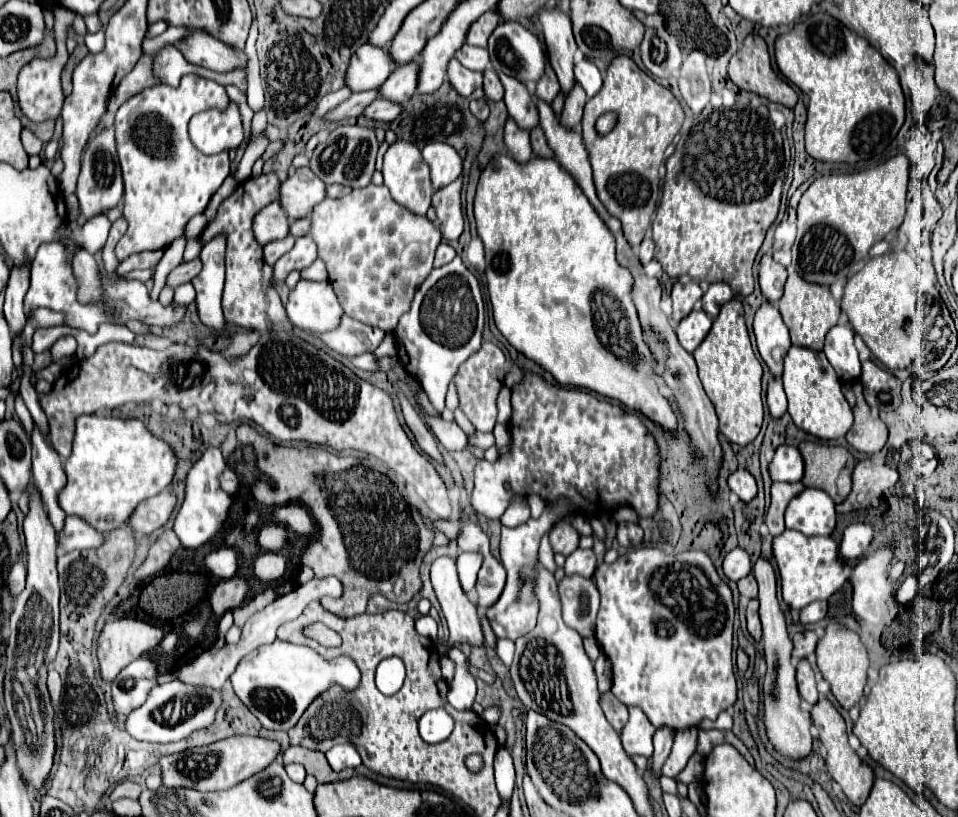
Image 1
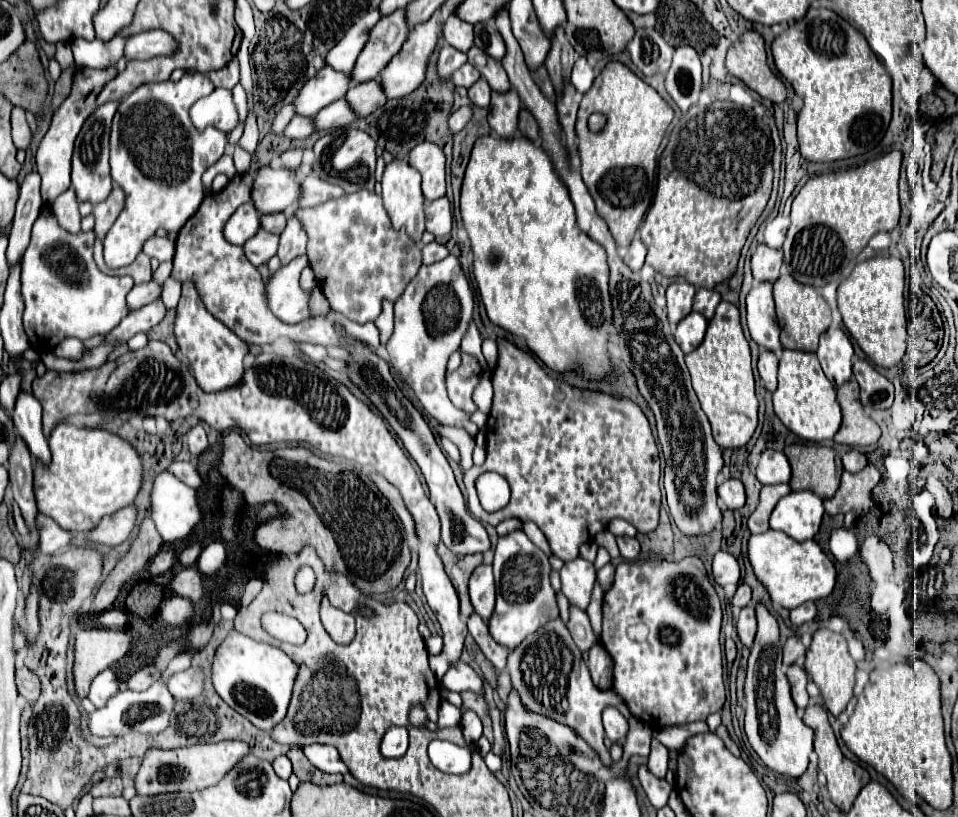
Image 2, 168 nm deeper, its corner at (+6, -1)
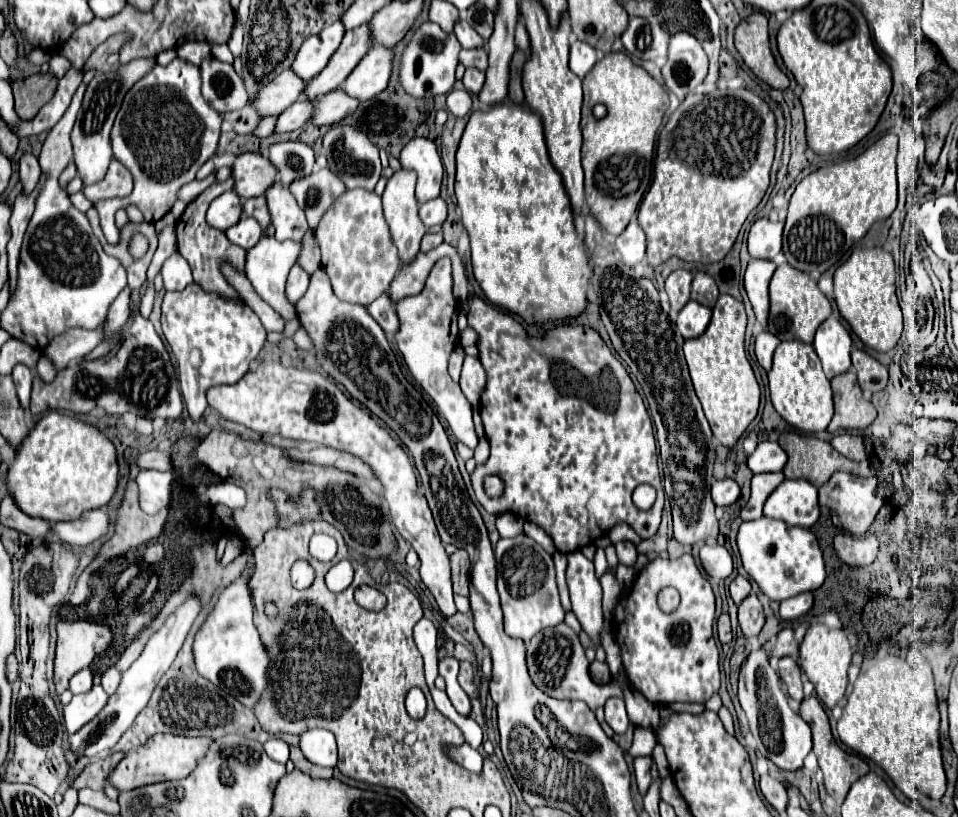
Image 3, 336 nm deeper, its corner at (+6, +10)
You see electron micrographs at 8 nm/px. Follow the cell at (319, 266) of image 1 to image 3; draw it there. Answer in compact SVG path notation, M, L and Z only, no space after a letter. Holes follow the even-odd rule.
M293 265L291 273L287 277L287 285L285 285L287 301L297 303L303 297L303 293L307 291L307 285L309 285L309 275L299 265Z

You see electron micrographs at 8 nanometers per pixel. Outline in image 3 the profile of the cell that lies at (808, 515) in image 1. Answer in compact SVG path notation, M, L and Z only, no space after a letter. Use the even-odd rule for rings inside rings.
M783 481L765 501L763 515L781 519L787 525L811 527L819 519L817 487L809 481Z

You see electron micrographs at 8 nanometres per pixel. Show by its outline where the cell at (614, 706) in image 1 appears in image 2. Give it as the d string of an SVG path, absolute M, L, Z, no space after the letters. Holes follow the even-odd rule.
M607 706L603 710L603 726L605 726L605 734L611 742L619 742L625 738L627 734L627 718L615 708L615 706Z

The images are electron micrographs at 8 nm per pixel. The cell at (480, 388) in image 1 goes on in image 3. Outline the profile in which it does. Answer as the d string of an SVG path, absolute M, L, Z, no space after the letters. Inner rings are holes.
M457 347L449 357L449 373L455 381L459 381L459 373L461 373L461 367L463 367L463 357L465 357L463 347Z

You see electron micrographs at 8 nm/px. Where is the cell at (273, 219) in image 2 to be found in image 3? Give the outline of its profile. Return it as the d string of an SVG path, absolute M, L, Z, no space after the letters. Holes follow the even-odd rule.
M263 195L245 199L245 201L243 201L243 215L257 219L263 229L271 223L271 217L269 217L269 213L267 213L267 205L265 205L265 197L263 197Z

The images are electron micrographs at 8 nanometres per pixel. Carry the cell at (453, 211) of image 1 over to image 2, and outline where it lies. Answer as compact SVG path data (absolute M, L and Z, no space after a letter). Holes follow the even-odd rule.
M447 196L439 200L431 200L425 208L425 220L427 220L427 230L435 236L447 236L453 226L453 212L451 212L451 202Z

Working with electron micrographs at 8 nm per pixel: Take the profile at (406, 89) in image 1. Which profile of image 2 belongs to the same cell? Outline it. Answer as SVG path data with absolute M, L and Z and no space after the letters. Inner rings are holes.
M371 80L371 82L363 82L363 84L353 86L347 92L345 100L349 100L353 110L361 118L375 112L375 108L387 104L387 96L383 96L383 90L379 90L379 80Z

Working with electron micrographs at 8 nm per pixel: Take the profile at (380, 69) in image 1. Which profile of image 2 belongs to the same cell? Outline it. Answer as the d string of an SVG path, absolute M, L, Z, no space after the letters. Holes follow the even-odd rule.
M323 68L319 74L301 88L299 98L295 100L297 114L303 116L315 116L319 108L325 108L327 104L333 104L339 98L345 98L347 90L351 86L351 74L335 72L333 68Z

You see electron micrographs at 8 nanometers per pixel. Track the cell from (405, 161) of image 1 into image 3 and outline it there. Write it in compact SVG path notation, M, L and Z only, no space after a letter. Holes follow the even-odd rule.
M401 169L397 173L393 173L393 177L389 179L387 187L385 187L385 193L383 193L383 211L385 211L385 221L389 225L389 231L391 231L391 241L393 245L397 247L399 251L399 261L401 261L401 267L403 265L409 265L417 253L419 253L419 243L421 243L421 237L425 235L425 227L417 215L417 199L415 199L415 173L413 171L407 171L407 169Z

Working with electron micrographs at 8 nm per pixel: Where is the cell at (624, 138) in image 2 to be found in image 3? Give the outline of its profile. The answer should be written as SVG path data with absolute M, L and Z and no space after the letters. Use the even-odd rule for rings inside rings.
M609 53L583 79L583 169L585 169L585 201L589 213L599 221L599 225L613 235L623 233L629 219L635 215L639 201L651 183L653 173L653 149L657 139L657 129L663 121L665 109L669 107L669 97L663 87L639 65L635 65L625 53ZM603 103L607 107L607 115L603 119L593 117L593 105Z

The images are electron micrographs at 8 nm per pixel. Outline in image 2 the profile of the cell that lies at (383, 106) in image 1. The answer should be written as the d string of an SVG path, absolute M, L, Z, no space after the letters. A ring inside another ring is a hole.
M337 100L323 108L319 114L315 114L317 130L331 130L331 128L343 128L351 126L357 120L355 112L351 112L351 104L347 100Z

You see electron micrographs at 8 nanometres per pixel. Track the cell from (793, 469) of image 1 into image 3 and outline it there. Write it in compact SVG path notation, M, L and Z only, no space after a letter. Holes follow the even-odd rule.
M763 441L757 445L757 449L747 457L747 467L753 473L771 473L781 471L787 463L785 451L771 441Z

